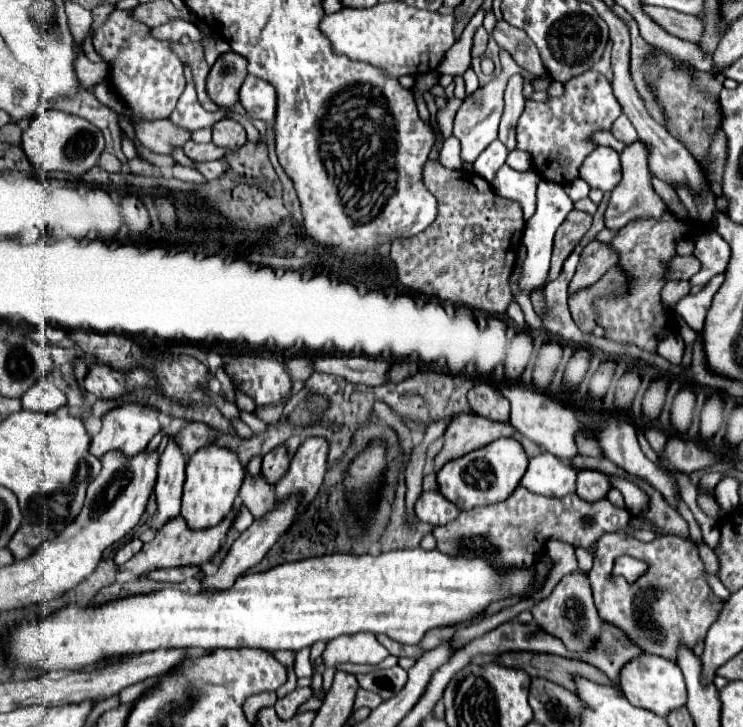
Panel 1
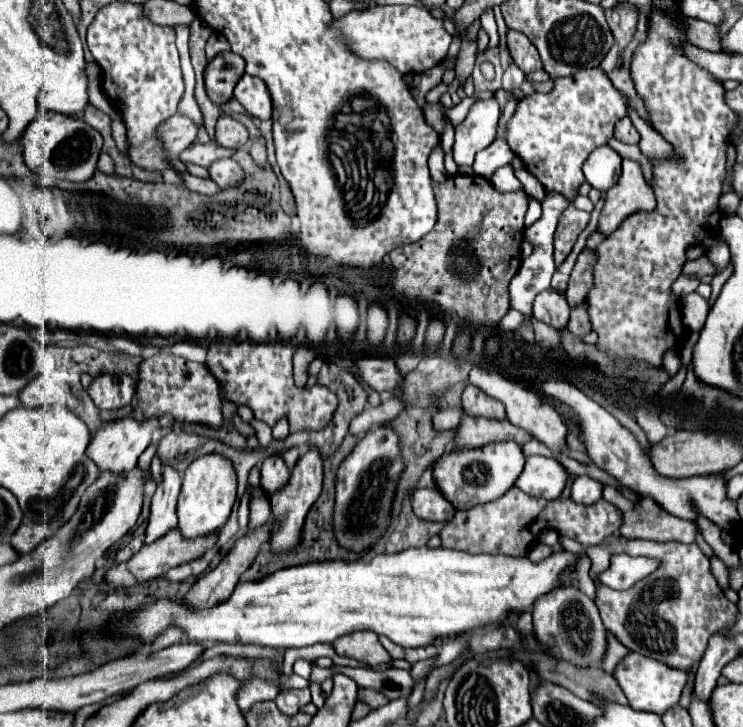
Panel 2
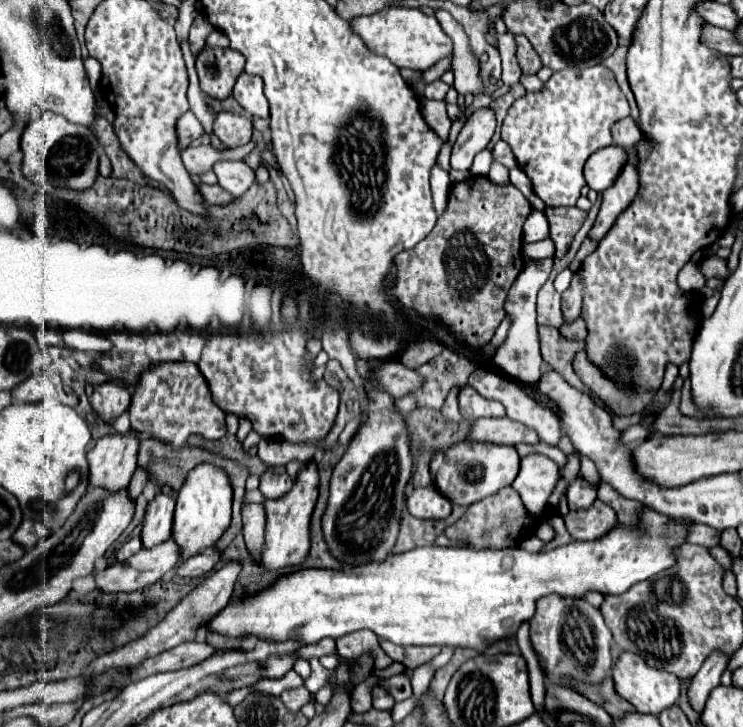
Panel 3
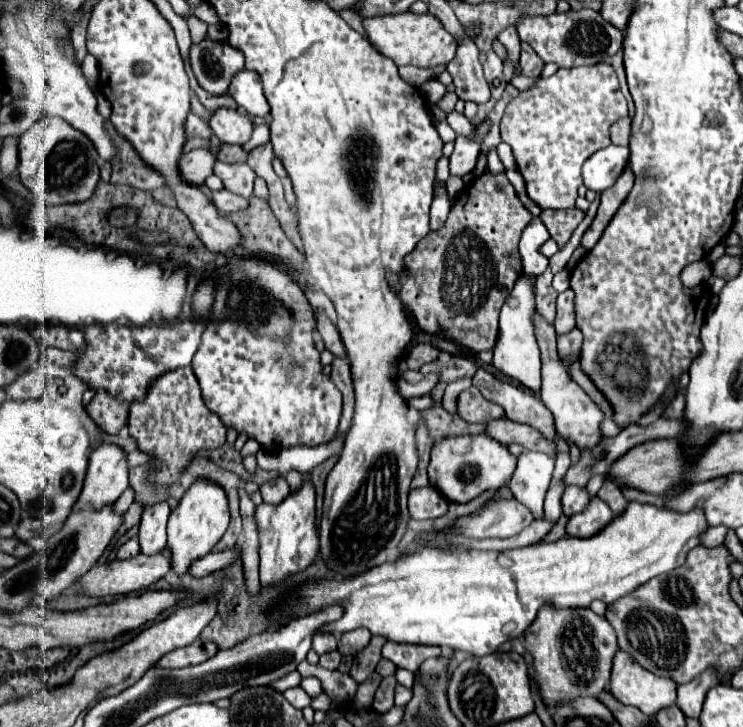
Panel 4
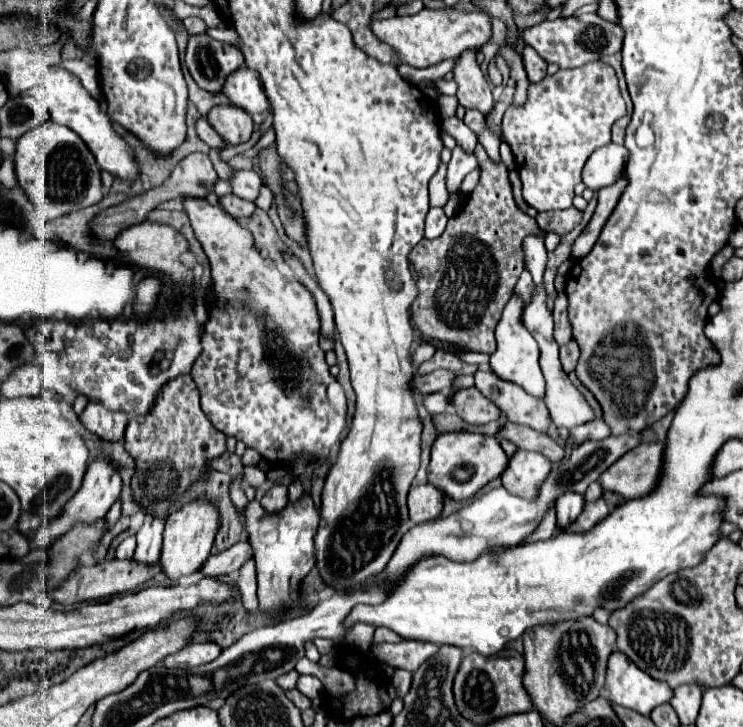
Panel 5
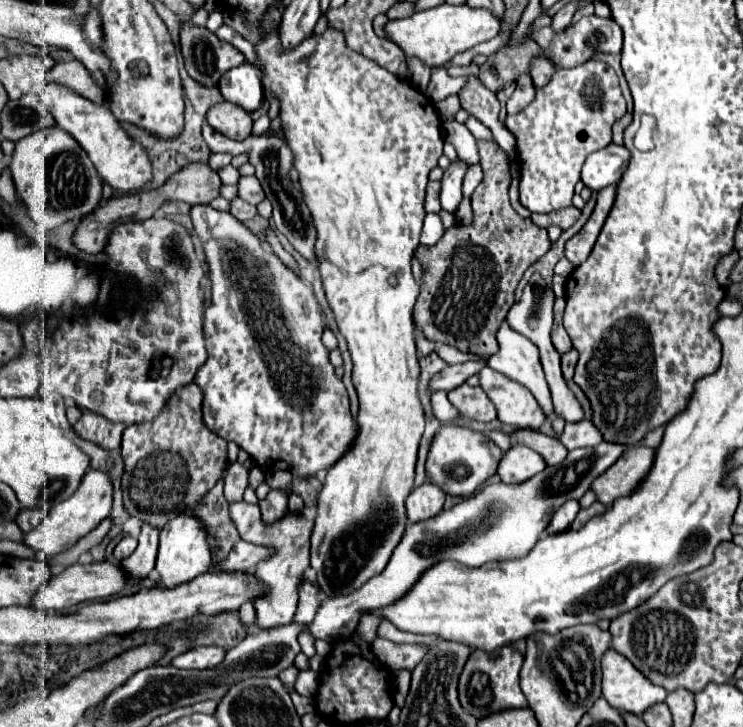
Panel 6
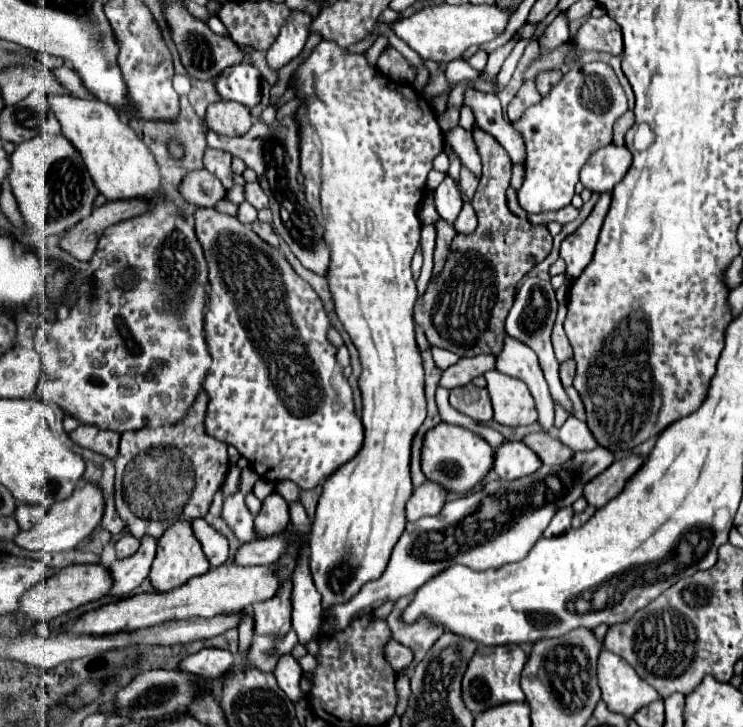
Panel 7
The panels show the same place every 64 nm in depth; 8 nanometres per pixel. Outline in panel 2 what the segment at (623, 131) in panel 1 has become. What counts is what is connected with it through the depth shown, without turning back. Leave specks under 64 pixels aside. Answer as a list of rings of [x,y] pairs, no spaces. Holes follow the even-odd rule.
[[[624,116],[624,118],[620,118],[616,122],[616,126],[614,126],[614,138],[618,138],[624,144],[638,144],[638,140],[640,140],[640,136],[638,136],[638,132],[636,132],[636,128],[630,122],[628,116]]]

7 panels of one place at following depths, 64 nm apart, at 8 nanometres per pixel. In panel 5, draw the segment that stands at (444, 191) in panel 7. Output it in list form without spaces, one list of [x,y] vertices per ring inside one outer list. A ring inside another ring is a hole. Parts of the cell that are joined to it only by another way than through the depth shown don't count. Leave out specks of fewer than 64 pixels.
[[[456,146],[452,150],[452,160],[448,162],[448,176],[446,176],[446,184],[448,184],[448,192],[456,192],[464,180],[464,176],[468,172],[472,172],[478,166],[474,152],[466,152],[462,150],[462,146]]]

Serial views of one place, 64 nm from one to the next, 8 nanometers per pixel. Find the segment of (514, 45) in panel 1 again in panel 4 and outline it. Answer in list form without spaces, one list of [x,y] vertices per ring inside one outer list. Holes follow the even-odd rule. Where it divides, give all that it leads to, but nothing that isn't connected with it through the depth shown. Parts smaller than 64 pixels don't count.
[[[522,42],[522,52],[520,52],[520,68],[522,74],[526,76],[540,76],[544,62],[540,60],[540,56],[536,56],[536,52],[532,52],[532,48],[528,48],[528,44]]]

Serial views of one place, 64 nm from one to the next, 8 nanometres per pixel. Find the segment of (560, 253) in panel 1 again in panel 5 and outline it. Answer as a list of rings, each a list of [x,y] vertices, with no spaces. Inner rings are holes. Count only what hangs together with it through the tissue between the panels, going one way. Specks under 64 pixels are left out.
[[[574,206],[568,210],[540,212],[536,216],[536,222],[544,232],[556,232],[560,238],[568,234],[568,230],[572,230],[576,224],[580,224],[580,220],[582,220],[582,212]]]

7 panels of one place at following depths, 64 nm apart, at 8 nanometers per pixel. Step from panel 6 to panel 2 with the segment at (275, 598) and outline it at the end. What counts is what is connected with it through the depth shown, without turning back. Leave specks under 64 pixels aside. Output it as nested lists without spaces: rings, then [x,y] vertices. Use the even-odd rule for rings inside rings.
[[[308,448],[308,452],[304,456],[300,456],[298,462],[296,462],[296,466],[292,468],[288,484],[284,488],[276,490],[270,496],[272,512],[274,512],[276,520],[278,520],[278,528],[276,528],[276,532],[272,536],[272,544],[270,544],[274,552],[286,552],[292,546],[296,546],[296,540],[300,538],[300,528],[304,524],[304,518],[306,518],[310,506],[320,496],[322,474],[324,474],[324,468],[322,468],[322,456],[320,456],[320,452],[316,452],[316,448]]]

